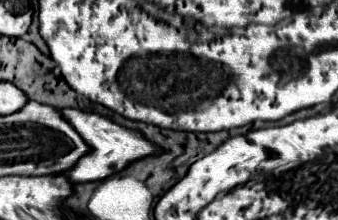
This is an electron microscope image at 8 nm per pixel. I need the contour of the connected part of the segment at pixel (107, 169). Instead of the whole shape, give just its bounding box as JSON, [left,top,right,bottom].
[59,108,159,182]

